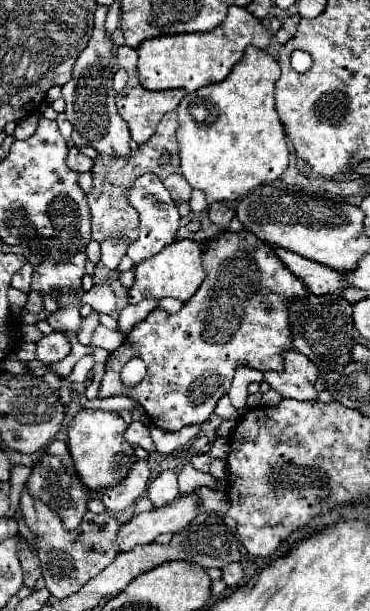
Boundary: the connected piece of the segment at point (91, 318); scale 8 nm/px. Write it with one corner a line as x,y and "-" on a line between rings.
92,311
92,313
82,321
82,325
80,325
78,341
80,341
82,345
90,345
92,333
94,333
94,329
96,329
98,325
100,325
100,321
98,321
98,313
96,313
96,311

